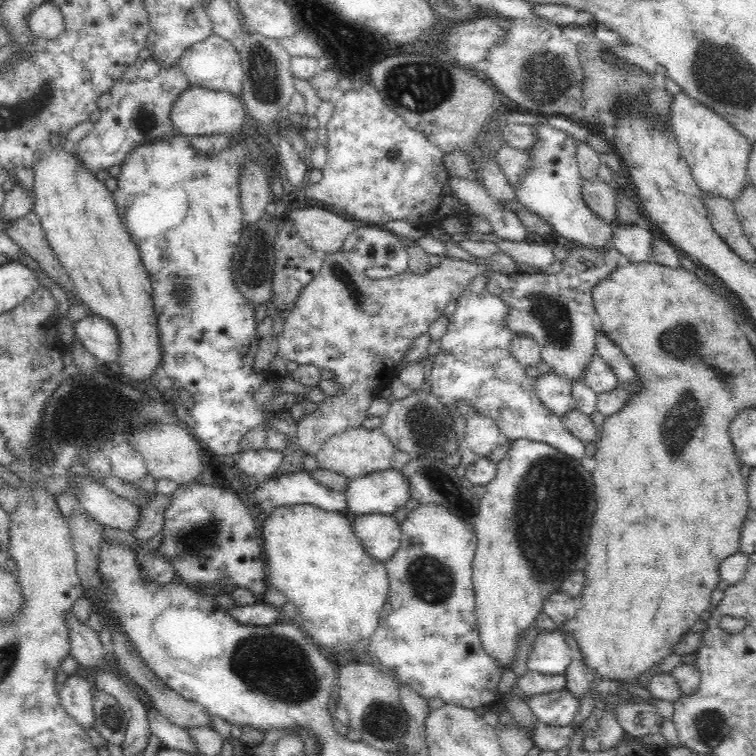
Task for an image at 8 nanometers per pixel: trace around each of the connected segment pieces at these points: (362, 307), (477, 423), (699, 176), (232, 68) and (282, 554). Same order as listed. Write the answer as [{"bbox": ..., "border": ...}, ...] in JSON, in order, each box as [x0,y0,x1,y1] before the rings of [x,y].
[{"bbox":[277,250,489,454],"border":[[[341,250],[326,255],[320,272],[302,288],[299,299],[277,336],[277,355],[289,362],[297,362],[298,365],[328,369],[334,373],[333,382],[339,384],[343,392],[334,396],[329,394],[314,412],[297,423],[297,442],[306,454],[316,454],[331,436],[364,423],[371,402],[396,376],[395,366],[400,364],[414,340],[426,333],[429,326],[444,315],[446,305],[460,298],[476,276],[489,269],[489,265],[441,256],[441,264],[432,267],[426,274],[403,272],[390,278],[372,279],[354,269]]]},{"bbox":[455,401,503,457],"border":[[[464,401],[458,402],[455,408],[466,417],[463,445],[470,447],[476,455],[487,457],[502,443],[503,437],[495,421],[476,414],[476,410]]]},{"bbox":[670,92,753,204],"border":[[[682,92],[674,97],[670,127],[702,194],[724,197],[733,204],[740,191],[747,185],[747,164],[753,144],[744,139],[727,118]]]},{"bbox":[179,33,244,99],"border":[[[212,33],[208,38],[194,43],[184,51],[179,65],[188,77],[191,86],[213,92],[226,92],[241,99],[244,73],[240,55],[232,43],[222,37]]]},{"bbox":[262,504,389,661],"border":[[[295,504],[275,508],[268,514],[266,521],[262,524],[262,548],[265,556],[264,563],[266,564],[266,568],[268,568],[267,580],[270,580],[270,584],[276,590],[280,590],[282,594],[286,595],[287,602],[292,602],[296,606],[297,612],[300,612],[300,616],[303,618],[304,630],[302,631],[304,633],[307,632],[309,638],[314,639],[322,651],[330,650],[340,661],[351,660],[352,658],[349,653],[352,652],[355,644],[361,640],[371,638],[372,633],[378,628],[379,618],[389,595],[389,578],[385,564],[368,554],[362,543],[360,543],[360,540],[358,540],[358,537],[354,534],[354,531],[352,531],[350,519],[351,516],[349,513],[328,512],[310,504]]]}]

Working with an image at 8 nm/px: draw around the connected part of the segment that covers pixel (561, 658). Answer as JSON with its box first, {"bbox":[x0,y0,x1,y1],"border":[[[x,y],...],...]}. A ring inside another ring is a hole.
{"bbox":[527,631,576,675],"border":[[[544,631],[533,642],[527,665],[530,671],[564,675],[576,656],[576,651],[564,641],[560,631]]]}

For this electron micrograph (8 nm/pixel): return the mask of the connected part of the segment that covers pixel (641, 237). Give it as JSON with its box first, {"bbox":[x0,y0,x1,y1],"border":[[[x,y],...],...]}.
{"bbox":[612,223,654,263],"border":[[[646,223],[612,227],[612,246],[626,256],[628,263],[654,263],[651,260],[651,246],[654,238]]]}

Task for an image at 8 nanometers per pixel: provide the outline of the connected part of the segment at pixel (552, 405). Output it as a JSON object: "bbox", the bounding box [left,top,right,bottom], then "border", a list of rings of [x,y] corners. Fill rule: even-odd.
{"bbox":[534,371,575,417],"border":[[[553,371],[540,373],[534,380],[534,391],[552,415],[562,417],[575,410],[575,400],[571,391],[571,382]]]}

